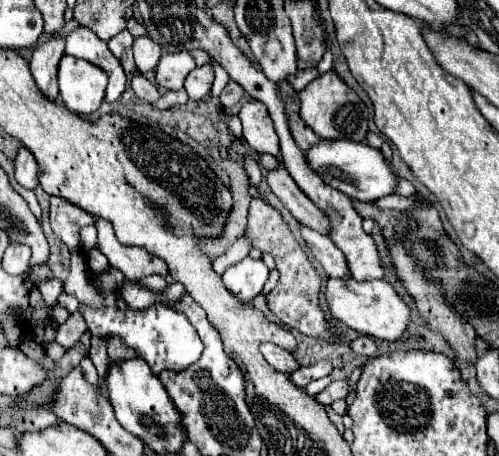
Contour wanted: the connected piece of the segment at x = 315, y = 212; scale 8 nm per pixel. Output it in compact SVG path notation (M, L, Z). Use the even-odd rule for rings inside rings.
M283 166L269 172L267 182L273 194L285 204L285 208L297 218L299 224L313 228L319 234L329 234L331 230L329 216L303 194L303 190L295 184L295 180L289 176L289 172Z

